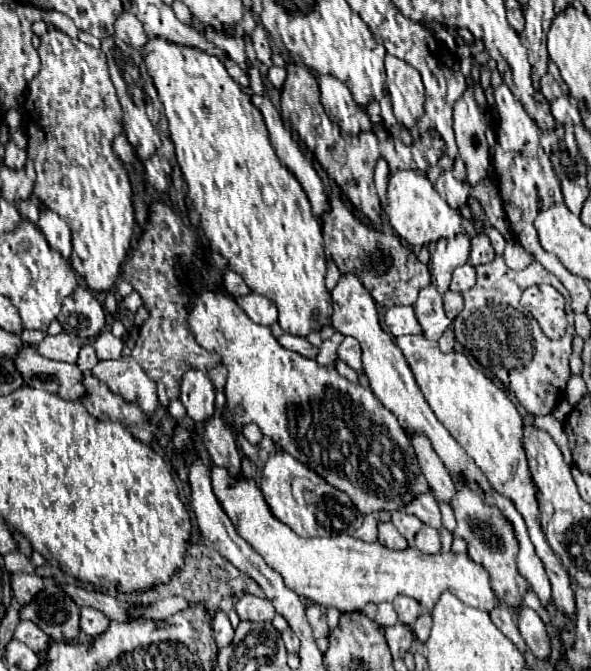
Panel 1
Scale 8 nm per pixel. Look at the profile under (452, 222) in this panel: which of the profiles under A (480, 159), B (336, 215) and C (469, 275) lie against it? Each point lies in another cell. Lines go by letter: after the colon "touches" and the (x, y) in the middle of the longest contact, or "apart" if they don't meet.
A: apart
B: touches (402, 241)
C: apart

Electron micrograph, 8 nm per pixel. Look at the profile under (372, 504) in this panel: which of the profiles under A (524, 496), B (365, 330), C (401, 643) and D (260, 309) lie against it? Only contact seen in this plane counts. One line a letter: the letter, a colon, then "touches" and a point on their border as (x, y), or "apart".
A: apart
B: touches (377, 399)
C: apart
D: touches (249, 317)

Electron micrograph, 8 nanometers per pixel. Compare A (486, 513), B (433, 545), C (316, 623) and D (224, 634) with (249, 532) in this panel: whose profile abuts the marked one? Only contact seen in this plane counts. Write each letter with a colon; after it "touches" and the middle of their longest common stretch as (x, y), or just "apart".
A: touches (488, 575)
B: touches (425, 552)
C: touches (317, 604)
D: apart

